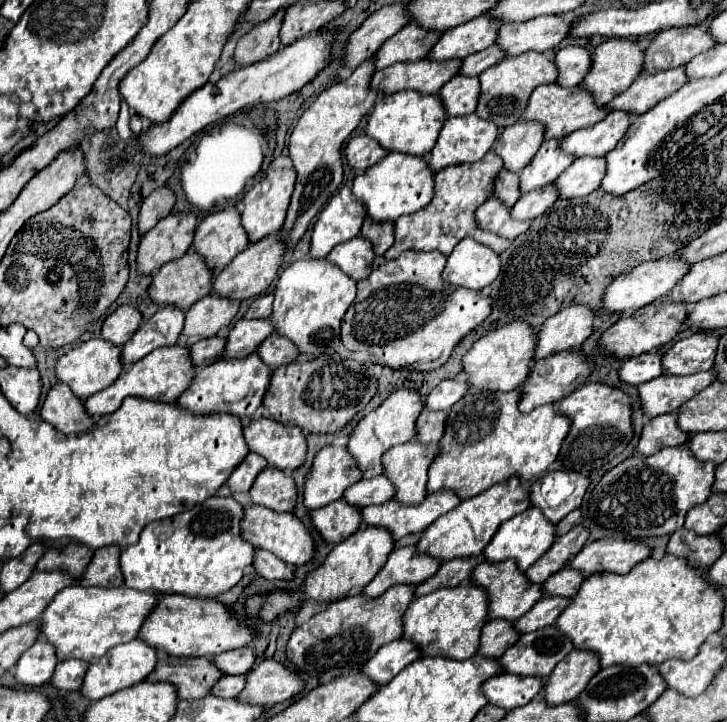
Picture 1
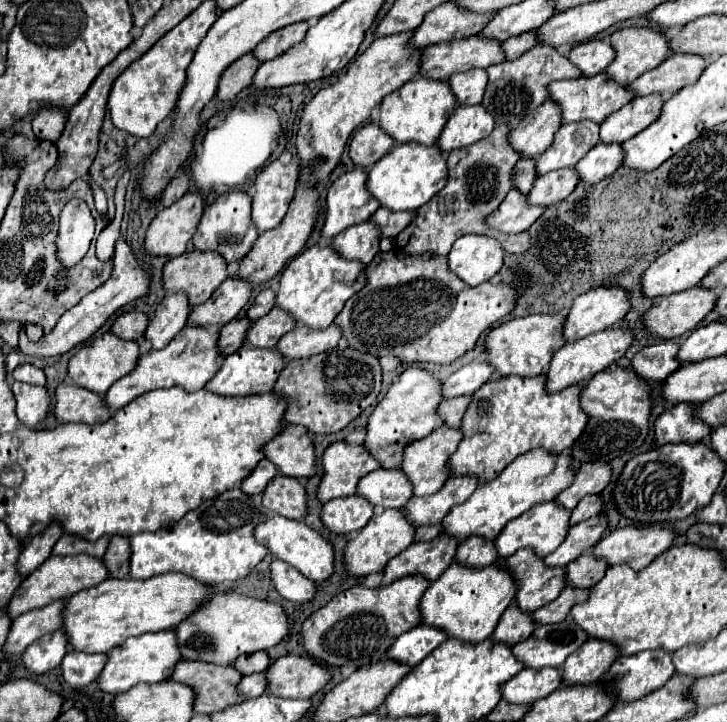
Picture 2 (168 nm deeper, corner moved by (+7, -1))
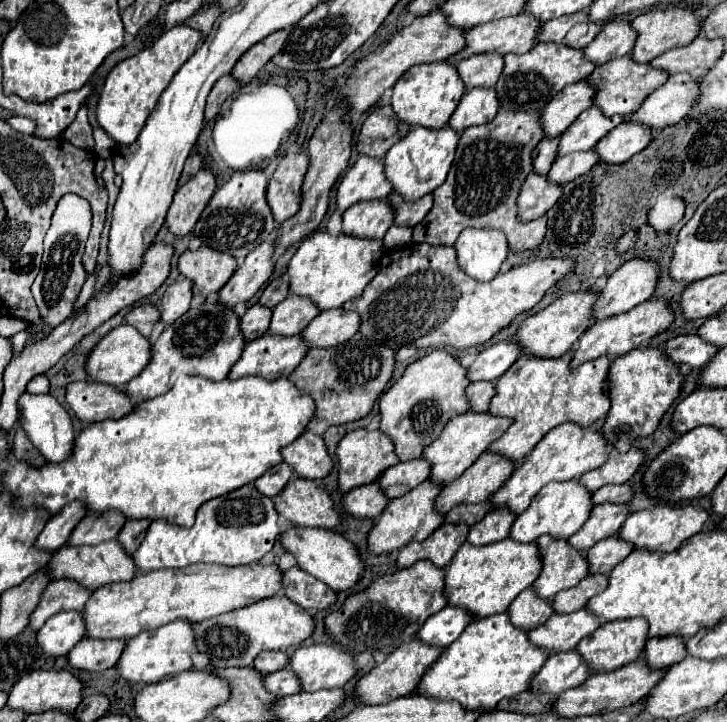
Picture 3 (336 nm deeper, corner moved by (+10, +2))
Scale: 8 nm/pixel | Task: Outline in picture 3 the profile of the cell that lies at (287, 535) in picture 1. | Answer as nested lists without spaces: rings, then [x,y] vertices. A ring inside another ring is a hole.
[[[292,526],[290,530],[280,534],[282,548],[290,554],[294,554],[298,566],[312,574],[314,578],[322,580],[326,586],[330,586],[334,592],[346,590],[356,584],[356,580],[362,574],[362,562],[358,558],[358,550],[352,542],[348,542],[340,532],[336,530],[324,530],[324,528],[302,528]]]

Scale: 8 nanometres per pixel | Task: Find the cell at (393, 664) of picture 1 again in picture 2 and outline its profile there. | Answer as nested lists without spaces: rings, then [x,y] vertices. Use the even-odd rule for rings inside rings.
[[[419,625],[415,629],[403,633],[393,643],[393,647],[387,651],[387,655],[389,655],[389,659],[415,667],[419,661],[423,661],[435,647],[439,647],[447,639],[449,639],[449,635],[443,629]]]

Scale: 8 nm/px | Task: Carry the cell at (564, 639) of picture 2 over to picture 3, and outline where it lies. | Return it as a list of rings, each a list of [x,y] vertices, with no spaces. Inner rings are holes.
[[[586,610],[572,614],[552,614],[546,624],[528,632],[530,642],[536,648],[546,648],[550,652],[574,650],[576,644],[592,634],[600,626],[600,620]]]

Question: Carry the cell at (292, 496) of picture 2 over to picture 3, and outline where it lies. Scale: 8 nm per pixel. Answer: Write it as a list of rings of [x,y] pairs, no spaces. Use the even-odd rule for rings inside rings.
[[[292,478],[272,500],[278,514],[296,526],[334,528],[340,522],[330,494],[316,480]]]

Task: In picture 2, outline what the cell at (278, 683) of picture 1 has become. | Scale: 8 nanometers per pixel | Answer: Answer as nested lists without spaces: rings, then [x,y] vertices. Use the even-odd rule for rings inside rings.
[[[301,655],[279,657],[271,663],[265,675],[269,693],[285,699],[309,699],[331,681],[331,673],[323,665]]]

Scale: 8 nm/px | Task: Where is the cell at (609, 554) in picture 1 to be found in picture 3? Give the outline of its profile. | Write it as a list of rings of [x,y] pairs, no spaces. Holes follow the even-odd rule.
[[[656,506],[650,510],[634,512],[622,524],[618,536],[620,540],[634,546],[634,550],[646,548],[650,552],[674,552],[686,538],[698,534],[702,524],[708,520],[708,514],[698,506]]]

